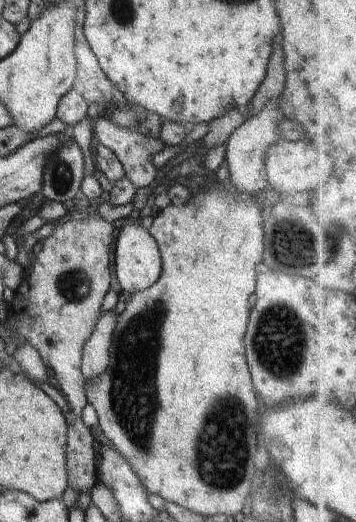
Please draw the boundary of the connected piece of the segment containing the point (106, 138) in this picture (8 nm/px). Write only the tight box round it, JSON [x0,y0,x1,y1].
[92,116,163,189]

